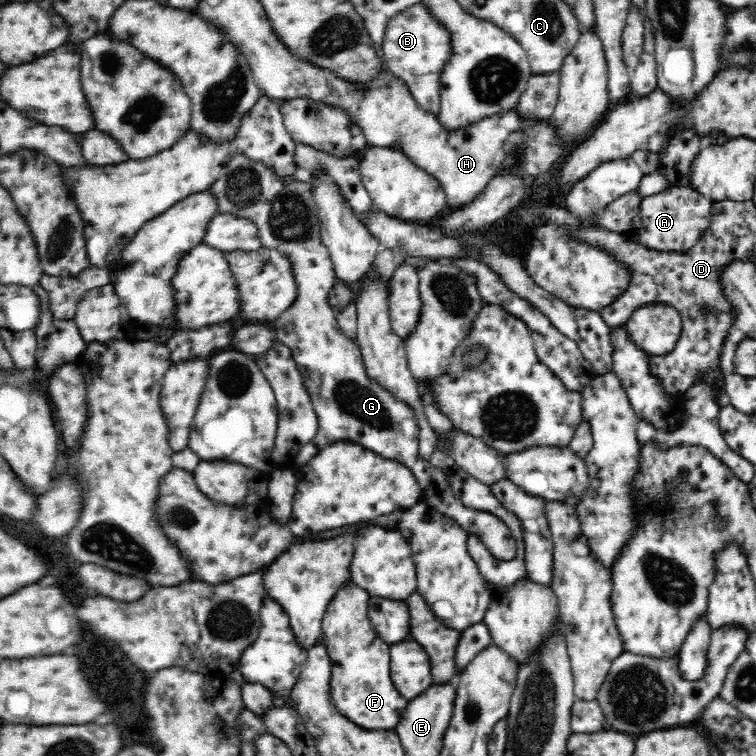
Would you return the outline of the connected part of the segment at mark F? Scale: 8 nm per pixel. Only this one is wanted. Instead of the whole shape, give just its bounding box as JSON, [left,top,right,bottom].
[321,578,408,730]

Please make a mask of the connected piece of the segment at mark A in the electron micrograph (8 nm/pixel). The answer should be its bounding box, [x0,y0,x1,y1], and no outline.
[621,186,711,253]

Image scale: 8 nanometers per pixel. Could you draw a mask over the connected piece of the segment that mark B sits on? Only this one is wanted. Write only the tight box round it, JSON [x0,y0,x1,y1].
[382,2,454,114]

